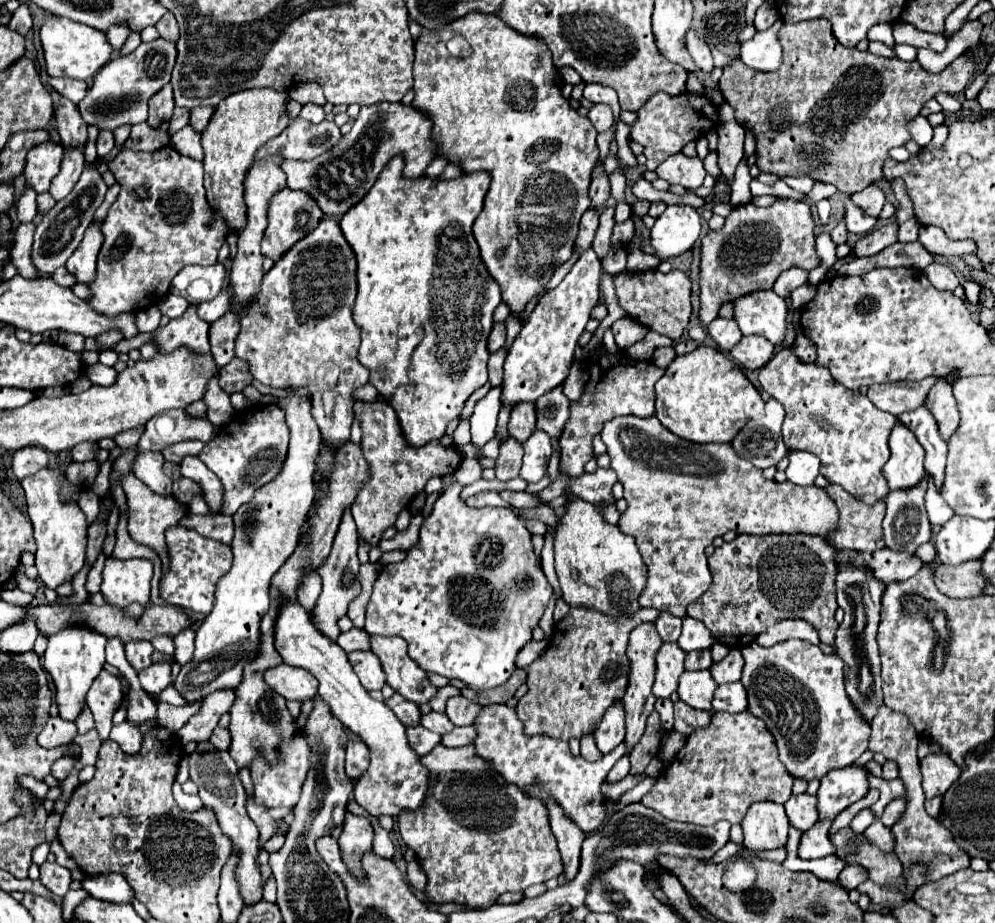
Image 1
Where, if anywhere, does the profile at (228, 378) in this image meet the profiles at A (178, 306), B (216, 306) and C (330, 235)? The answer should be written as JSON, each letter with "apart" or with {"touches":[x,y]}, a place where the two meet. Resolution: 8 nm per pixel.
{"A":"apart","B":"apart","C":{"touches":[246,365]}}

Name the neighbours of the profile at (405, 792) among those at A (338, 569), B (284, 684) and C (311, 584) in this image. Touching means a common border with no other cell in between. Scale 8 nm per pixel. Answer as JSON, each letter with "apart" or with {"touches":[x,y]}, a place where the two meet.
{"A":{"touches":[319,630]},"B":{"touches":[307,671]},"C":{"touches":[302,606]}}

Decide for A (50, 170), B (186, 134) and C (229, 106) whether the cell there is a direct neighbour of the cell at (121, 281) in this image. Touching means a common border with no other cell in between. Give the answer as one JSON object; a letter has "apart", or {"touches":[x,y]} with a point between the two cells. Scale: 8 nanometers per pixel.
{"A":"apart","B":{"touches":[184,154]},"C":{"touches":[207,200]}}

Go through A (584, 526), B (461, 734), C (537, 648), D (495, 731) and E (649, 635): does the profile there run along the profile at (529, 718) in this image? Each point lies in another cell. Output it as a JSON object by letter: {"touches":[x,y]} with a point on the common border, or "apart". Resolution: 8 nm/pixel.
{"A":{"touches":[605,614]},"B":"apart","C":{"touches":[536,657]},"D":{"touches":[537,734]},"E":{"touches":[626,655]}}

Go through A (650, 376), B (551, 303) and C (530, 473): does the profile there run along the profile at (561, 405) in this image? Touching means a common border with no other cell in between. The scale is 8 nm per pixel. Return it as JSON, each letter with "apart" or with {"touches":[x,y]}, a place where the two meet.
{"A":{"touches":[563,424]},"B":{"touches":[546,393]},"C":{"touches":[548,434]}}

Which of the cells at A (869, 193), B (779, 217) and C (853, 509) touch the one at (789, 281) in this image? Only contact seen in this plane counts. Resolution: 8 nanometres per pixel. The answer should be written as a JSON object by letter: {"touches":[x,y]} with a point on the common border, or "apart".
{"A":"apart","B":{"touches":[787,269]},"C":"apart"}

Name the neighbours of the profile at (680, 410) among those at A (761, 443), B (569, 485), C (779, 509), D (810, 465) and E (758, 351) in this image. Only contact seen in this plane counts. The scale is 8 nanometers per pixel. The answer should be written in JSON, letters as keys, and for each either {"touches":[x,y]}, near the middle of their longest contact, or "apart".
{"A":{"touches":[750,419]},"B":"apart","C":{"touches":[682,437]},"D":"apart","E":{"touches":[734,361]}}

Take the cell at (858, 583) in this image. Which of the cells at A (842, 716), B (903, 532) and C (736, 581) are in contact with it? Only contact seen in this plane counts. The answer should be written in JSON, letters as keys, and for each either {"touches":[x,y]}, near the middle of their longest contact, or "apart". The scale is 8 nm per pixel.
{"A":{"touches":[845,690]},"B":"apart","C":{"touches":[835,587]}}

